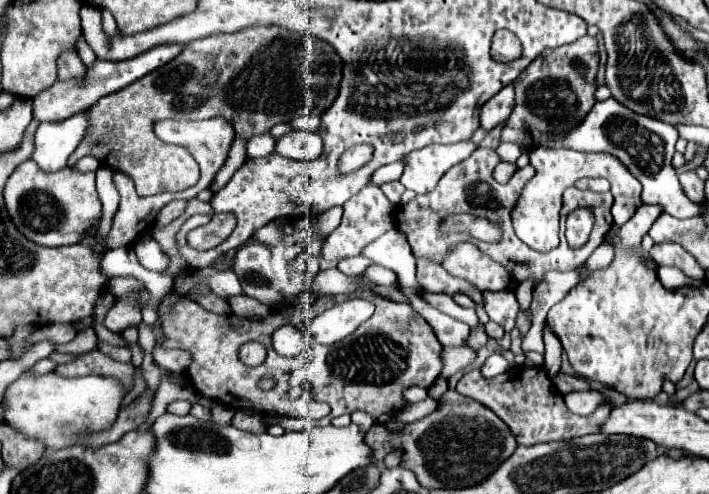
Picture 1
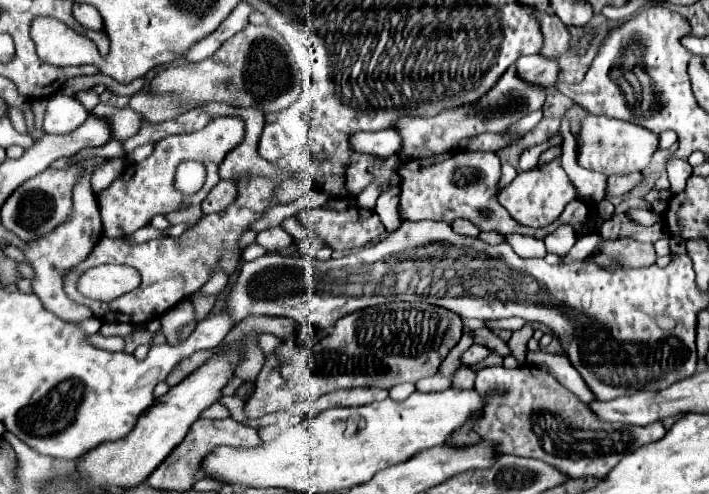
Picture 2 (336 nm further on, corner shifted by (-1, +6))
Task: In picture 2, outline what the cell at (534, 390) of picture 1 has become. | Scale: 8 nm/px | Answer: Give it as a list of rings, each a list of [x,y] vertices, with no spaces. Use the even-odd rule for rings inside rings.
[[[489,366],[477,370],[475,388],[487,392],[491,388],[501,390],[501,396],[489,400],[483,418],[475,424],[475,432],[485,440],[495,440],[505,454],[537,458],[569,478],[581,476],[605,476],[625,454],[635,448],[655,442],[665,436],[661,422],[649,426],[627,426],[601,422],[573,392],[563,388],[549,372],[533,366],[505,368]]]

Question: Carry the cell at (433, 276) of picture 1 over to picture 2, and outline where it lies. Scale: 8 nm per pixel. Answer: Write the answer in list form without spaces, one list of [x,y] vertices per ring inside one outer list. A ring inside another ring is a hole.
[[[296,217],[286,219],[281,225],[292,236],[294,241],[301,241],[308,235],[306,229],[299,223]]]

